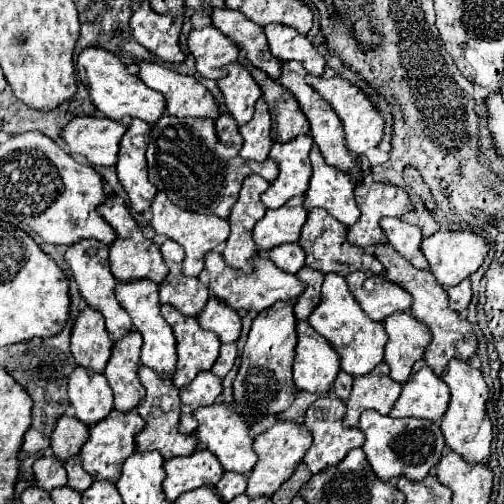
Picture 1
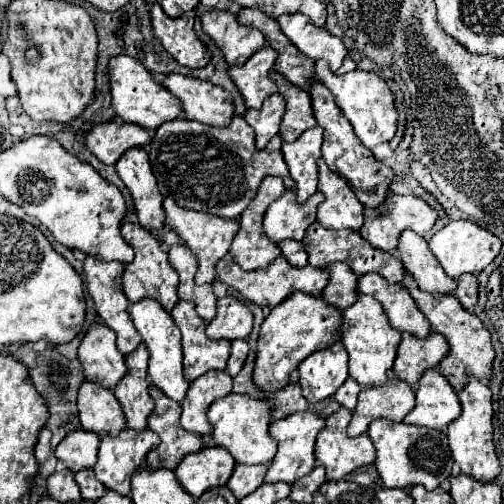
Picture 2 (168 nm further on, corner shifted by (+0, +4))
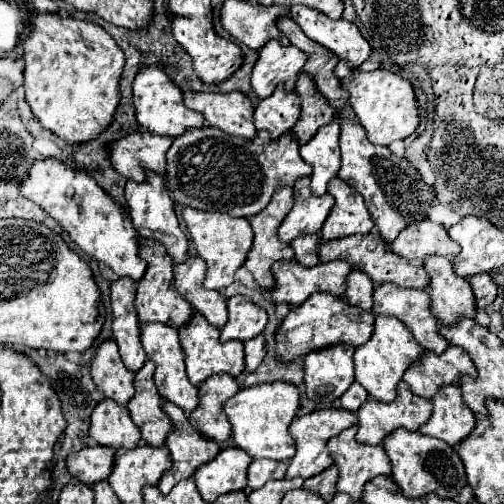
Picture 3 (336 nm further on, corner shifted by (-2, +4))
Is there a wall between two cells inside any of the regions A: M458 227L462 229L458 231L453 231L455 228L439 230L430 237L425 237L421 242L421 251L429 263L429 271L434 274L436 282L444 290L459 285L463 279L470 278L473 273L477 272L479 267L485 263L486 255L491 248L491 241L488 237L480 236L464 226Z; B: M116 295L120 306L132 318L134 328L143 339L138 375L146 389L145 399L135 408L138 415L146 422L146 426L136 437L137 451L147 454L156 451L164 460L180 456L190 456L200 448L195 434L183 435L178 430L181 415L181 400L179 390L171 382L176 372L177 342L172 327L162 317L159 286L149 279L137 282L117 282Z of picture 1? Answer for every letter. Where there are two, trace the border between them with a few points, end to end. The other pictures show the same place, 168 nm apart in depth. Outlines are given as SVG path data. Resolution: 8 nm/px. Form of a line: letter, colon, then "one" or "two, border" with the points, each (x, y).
A: one
B: two, border (141, 366), (147, 366), (160, 376), (170, 380)

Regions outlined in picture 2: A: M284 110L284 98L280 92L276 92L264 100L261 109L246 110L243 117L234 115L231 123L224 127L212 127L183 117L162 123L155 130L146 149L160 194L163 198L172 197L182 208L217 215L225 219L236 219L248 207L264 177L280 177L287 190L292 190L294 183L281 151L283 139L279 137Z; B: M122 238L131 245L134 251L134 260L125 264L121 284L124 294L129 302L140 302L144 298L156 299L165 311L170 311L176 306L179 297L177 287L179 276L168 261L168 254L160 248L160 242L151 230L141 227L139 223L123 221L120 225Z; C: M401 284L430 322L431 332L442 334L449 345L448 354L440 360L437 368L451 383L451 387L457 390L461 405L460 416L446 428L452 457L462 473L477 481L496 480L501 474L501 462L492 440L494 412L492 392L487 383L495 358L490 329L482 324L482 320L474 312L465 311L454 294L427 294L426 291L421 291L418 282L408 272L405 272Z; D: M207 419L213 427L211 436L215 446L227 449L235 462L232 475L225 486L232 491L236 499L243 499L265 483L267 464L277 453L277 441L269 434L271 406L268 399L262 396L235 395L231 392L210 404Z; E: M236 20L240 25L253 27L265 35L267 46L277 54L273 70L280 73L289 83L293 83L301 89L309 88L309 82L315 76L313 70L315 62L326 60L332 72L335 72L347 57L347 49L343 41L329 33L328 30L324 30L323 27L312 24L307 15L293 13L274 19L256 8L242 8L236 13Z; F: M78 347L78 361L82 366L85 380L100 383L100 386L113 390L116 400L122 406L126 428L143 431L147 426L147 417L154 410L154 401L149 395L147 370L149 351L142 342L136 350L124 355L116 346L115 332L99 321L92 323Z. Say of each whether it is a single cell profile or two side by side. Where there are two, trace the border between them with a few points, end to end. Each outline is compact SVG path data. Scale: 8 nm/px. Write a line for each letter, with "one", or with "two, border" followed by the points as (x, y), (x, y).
A: two, border (244, 116), (243, 118), (254, 133), (254, 145), (258, 149), (265, 147), (278, 134)
B: one
C: two, border (486, 381), (481, 381), (477, 377), (467, 374), (464, 377), (463, 385), (457, 390)
D: two, border (235, 464), (251, 464), (266, 464)
E: two, border (275, 19), (281, 33), (302, 54), (315, 61)
F: two, border (125, 355), (126, 372), (113, 389)

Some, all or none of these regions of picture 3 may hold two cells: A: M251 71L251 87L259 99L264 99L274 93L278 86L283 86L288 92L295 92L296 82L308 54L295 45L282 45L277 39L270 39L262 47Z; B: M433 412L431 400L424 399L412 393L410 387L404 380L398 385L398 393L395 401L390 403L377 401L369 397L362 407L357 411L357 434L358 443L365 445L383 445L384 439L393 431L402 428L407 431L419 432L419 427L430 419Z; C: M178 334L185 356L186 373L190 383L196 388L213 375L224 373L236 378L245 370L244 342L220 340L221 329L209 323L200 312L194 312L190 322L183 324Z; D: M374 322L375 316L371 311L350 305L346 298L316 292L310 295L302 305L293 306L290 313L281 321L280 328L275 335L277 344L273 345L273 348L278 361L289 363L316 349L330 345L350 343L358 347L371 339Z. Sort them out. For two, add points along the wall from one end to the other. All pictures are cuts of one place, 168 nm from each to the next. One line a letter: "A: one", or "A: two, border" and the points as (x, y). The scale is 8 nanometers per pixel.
A: one
B: one
C: one
D: one

